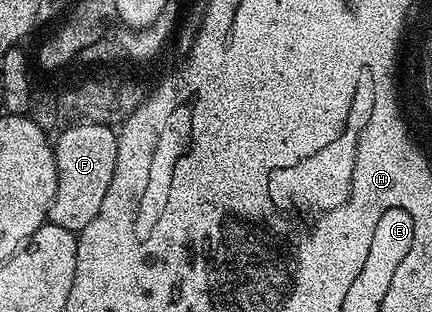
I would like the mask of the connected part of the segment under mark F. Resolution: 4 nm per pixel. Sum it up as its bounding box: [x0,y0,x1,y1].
[48,122,117,234]

